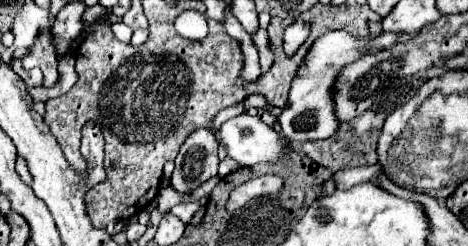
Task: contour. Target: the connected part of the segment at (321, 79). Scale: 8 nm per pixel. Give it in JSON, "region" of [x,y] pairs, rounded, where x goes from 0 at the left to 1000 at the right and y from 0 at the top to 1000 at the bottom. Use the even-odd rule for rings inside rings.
{"region":[[[699,130],[694,146],[686,146],[656,211],[652,260],[639,276],[639,301],[622,341],[613,431],[592,472],[592,496],[609,561],[635,577],[707,561],[724,528],[720,488],[712,488],[712,439],[703,439],[703,325],[712,325],[720,276],[729,276],[729,260],[741,260],[746,244],[763,244],[763,228],[776,228],[780,211],[810,211],[814,195],[831,195],[853,154],[861,154],[861,138],[831,138],[831,130],[814,130],[797,163],[788,163],[788,146],[754,163],[754,146],[746,146],[741,130]]]}

